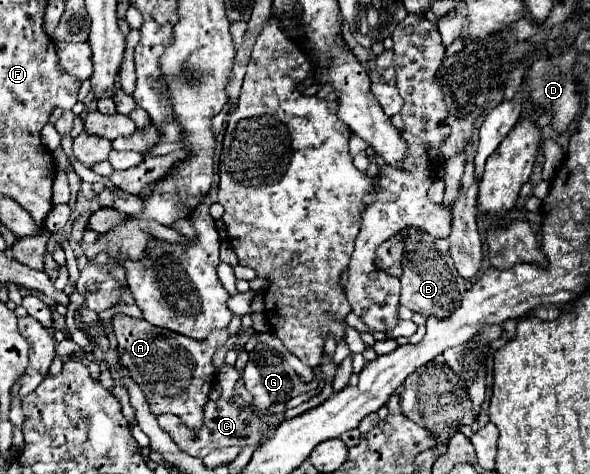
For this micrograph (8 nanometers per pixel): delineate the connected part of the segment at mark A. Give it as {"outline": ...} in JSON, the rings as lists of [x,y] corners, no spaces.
{"outline":[[[117,315],[113,319],[113,327],[119,341],[119,361],[125,365],[125,369],[129,369],[133,381],[143,389],[151,413],[155,417],[173,413],[181,417],[187,427],[199,429],[203,421],[203,405],[209,399],[215,379],[211,359],[217,347],[229,339],[229,333],[211,331],[205,341],[195,341],[171,331],[159,335],[159,327],[149,325],[145,319],[133,319],[125,315]]]}

